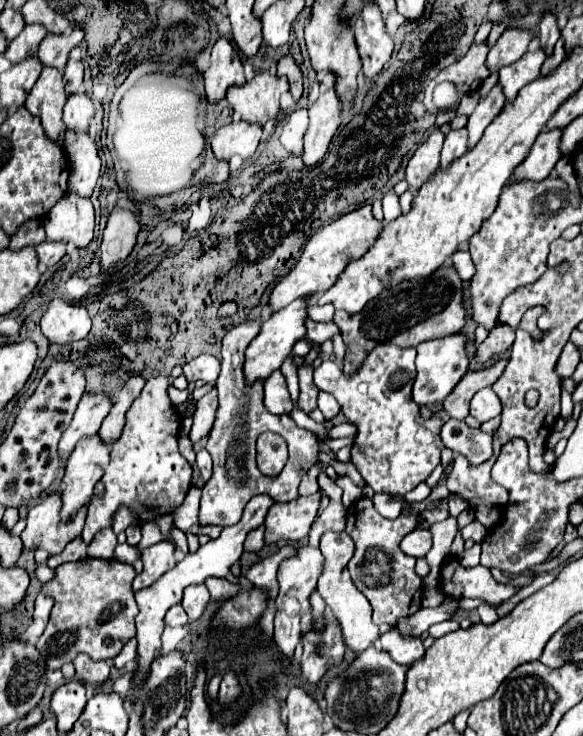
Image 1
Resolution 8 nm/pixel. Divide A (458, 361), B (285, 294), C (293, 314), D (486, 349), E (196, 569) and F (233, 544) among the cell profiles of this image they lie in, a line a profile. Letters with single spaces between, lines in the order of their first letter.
A
B
C
D
E F

